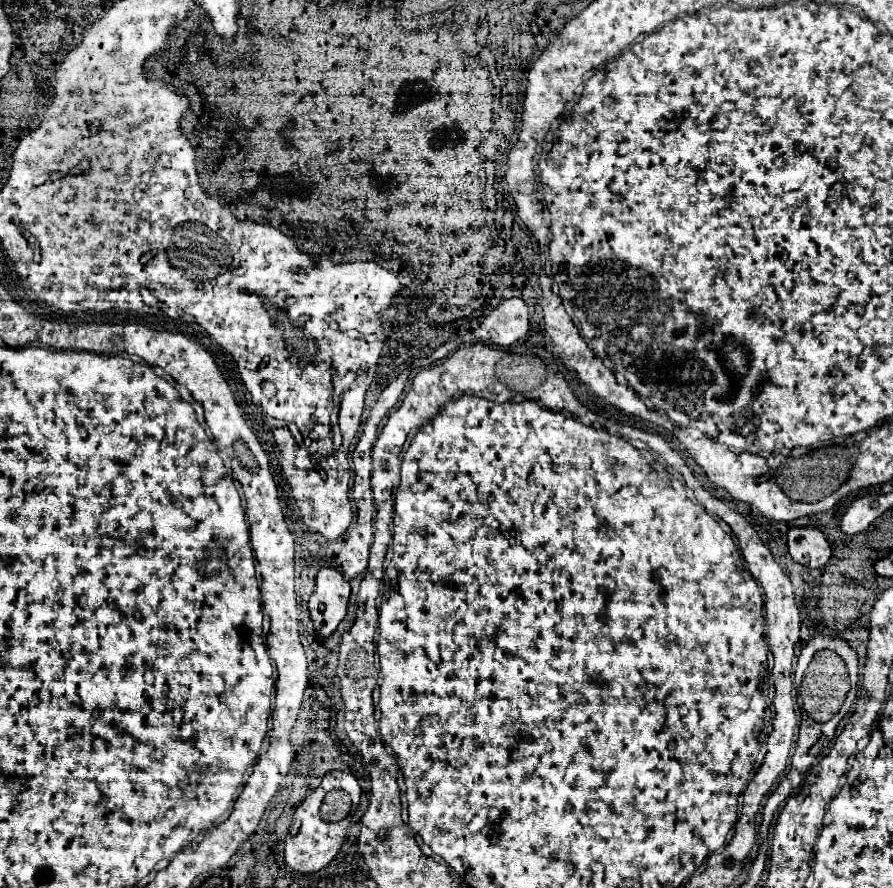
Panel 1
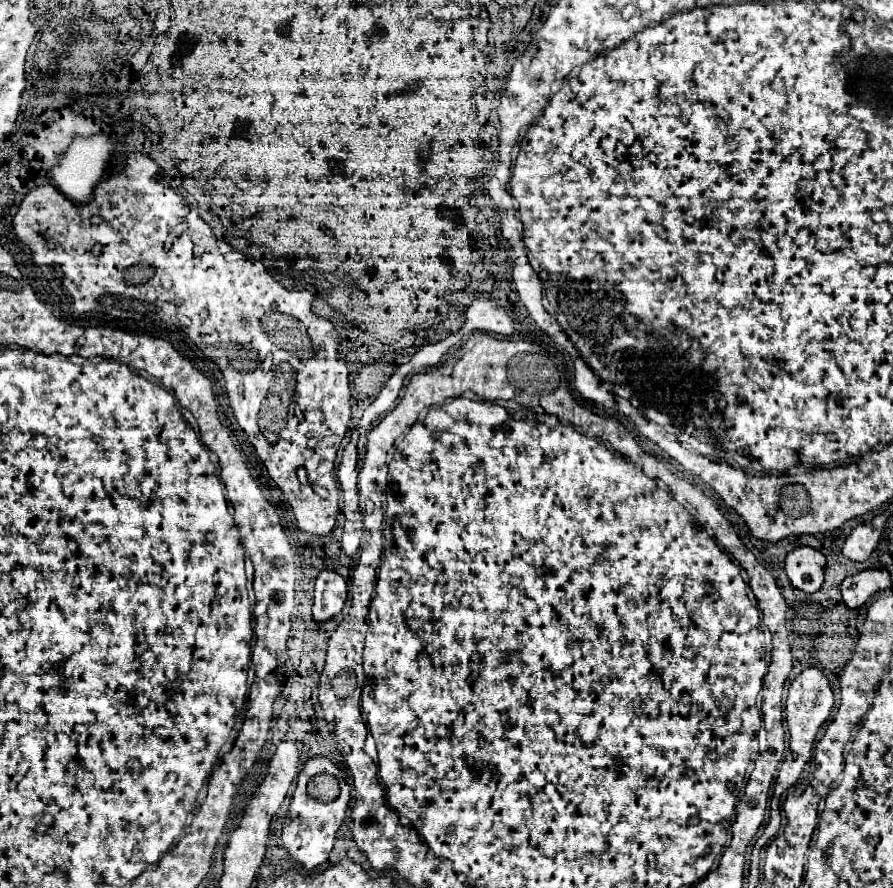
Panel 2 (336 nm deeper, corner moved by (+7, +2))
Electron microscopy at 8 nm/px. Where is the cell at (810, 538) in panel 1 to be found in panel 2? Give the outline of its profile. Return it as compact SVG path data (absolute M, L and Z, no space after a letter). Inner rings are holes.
M797 546L785 558L785 572L791 584L807 594L817 592L823 584L825 554L811 546Z

